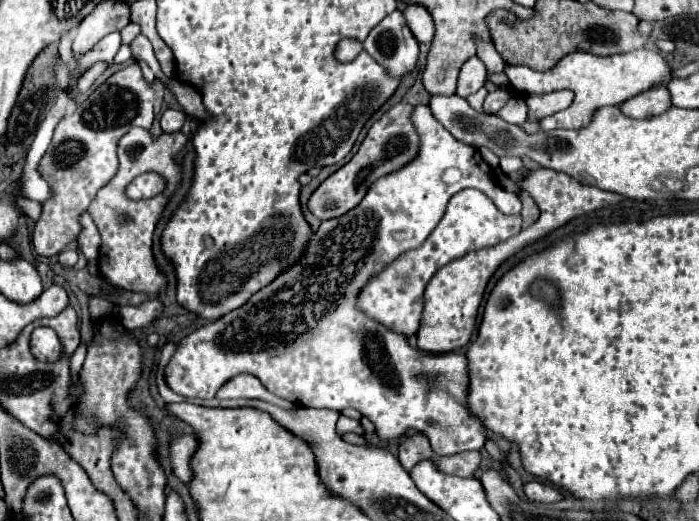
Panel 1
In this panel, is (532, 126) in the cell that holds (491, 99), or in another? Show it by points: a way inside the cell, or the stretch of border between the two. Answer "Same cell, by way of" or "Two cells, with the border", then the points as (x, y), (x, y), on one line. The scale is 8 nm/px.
Two cells, with the border (494, 115), (511, 98)

